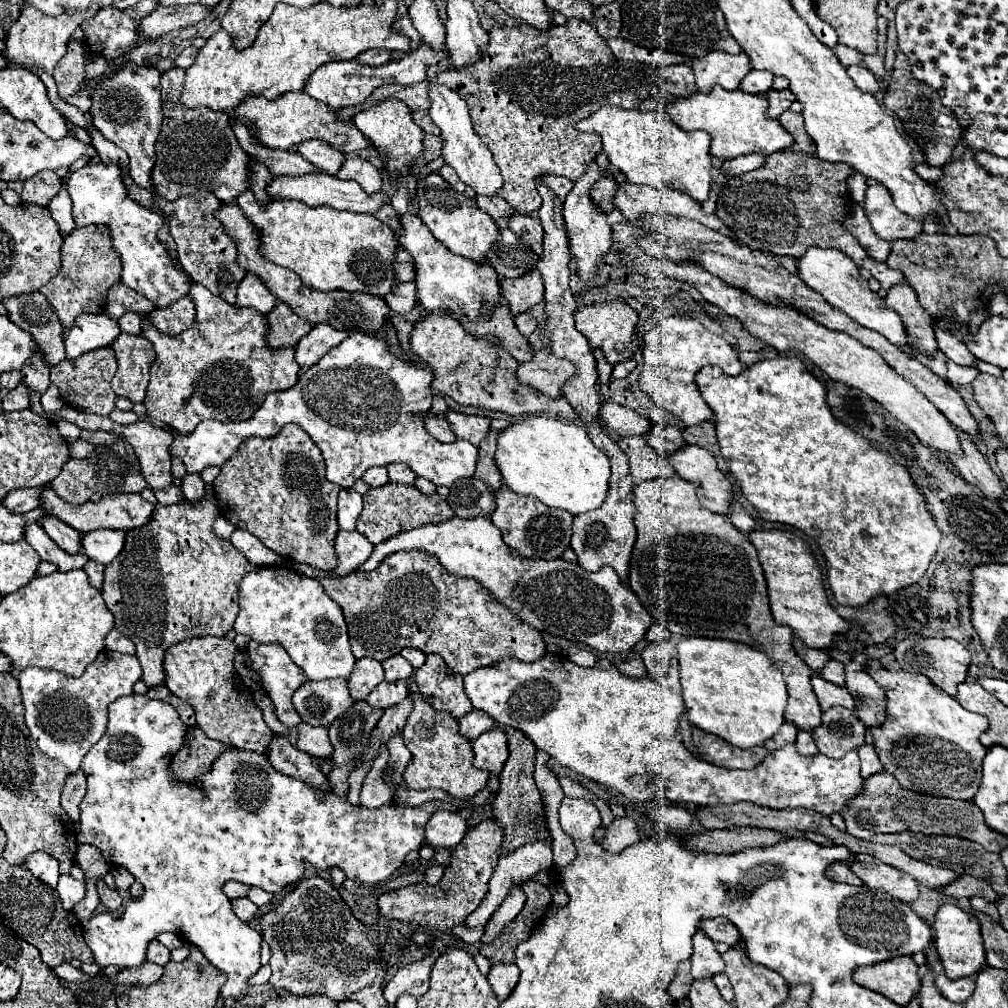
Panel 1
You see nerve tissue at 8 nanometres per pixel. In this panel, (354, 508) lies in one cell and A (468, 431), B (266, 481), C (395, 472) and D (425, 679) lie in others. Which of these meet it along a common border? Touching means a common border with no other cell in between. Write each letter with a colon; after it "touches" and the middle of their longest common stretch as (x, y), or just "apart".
A: apart
B: touches (337, 509)
C: apart
D: apart

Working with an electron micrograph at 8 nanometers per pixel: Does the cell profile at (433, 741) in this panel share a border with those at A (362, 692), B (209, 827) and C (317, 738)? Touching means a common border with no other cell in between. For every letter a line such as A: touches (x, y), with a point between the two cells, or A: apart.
A: apart
B: touches (455, 801)
C: apart

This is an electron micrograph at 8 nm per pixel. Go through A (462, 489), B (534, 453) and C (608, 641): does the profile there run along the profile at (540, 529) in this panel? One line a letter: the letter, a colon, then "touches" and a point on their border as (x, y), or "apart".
A: touches (494, 503)
B: touches (539, 500)
C: touches (515, 549)

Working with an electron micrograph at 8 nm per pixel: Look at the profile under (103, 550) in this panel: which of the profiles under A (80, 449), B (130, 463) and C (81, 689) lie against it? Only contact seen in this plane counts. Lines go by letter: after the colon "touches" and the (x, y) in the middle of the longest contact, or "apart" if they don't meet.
A: apart
B: apart
C: apart

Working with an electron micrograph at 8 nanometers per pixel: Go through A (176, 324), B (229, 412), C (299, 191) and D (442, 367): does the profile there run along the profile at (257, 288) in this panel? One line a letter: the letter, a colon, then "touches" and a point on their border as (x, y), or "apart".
A: apart
B: touches (250, 307)
C: apart
D: apart

